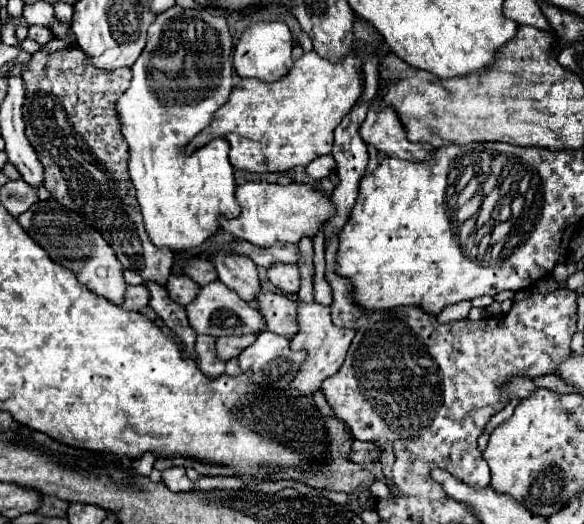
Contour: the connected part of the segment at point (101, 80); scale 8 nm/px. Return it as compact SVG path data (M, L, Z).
M79 47L75 49L63 49L63 51L55 51L55 53L35 53L31 57L31 65L27 65L27 69L23 71L23 83L25 83L25 93L27 93L27 101L23 103L23 117L25 117L25 125L27 125L27 139L31 141L39 161L43 163L45 167L45 177L43 177L43 185L45 189L51 193L53 199L57 199L61 205L69 207L69 209L75 209L93 229L99 229L99 233L103 235L103 239L115 249L117 253L117 259L121 261L121 265L125 269L131 269L131 271L137 271L145 281L157 281L161 285L167 283L167 273L171 273L171 267L173 267L173 251L167 249L167 247L157 247L151 243L145 227L143 227L143 217L141 217L141 211L139 211L139 203L135 199L135 187L129 179L129 173L127 173L127 141L123 141L123 135L121 135L121 129L119 129L119 119L115 117L115 101L117 97L127 89L131 81L131 69L99 69L95 65L91 65L87 61L87 57L81 53Z

